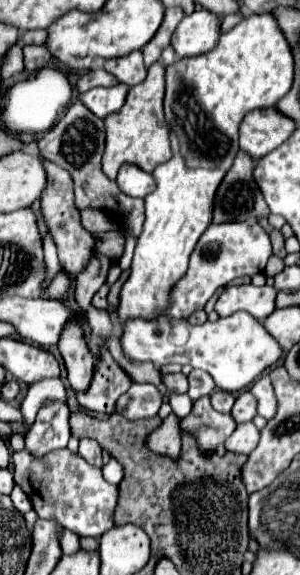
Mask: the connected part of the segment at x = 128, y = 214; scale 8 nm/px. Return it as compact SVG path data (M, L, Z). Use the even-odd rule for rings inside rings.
M74 99L72 105L66 109L66 115L48 133L44 133L38 139L38 149L44 159L60 165L62 169L66 169L72 175L76 205L80 209L86 209L86 207L100 209L118 223L122 217L126 217L130 223L130 231L134 235L138 235L142 231L142 223L144 223L144 201L132 199L132 197L120 193L118 185L114 181L110 181L108 177L104 177L104 171L102 171L104 141L106 141L104 119L90 113L88 107L80 99Z

